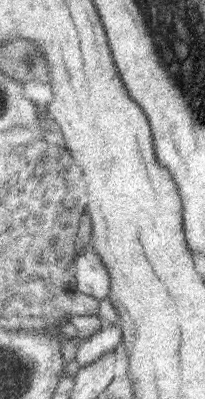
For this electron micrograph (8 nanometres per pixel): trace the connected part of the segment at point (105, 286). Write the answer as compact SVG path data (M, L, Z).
M92 247L78 259L78 287L80 291L98 299L108 299L113 290L113 275L100 252Z

